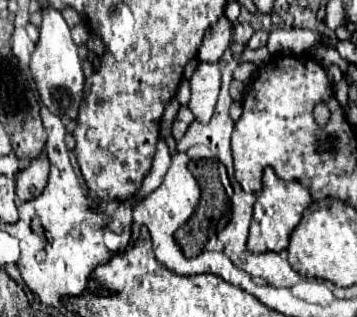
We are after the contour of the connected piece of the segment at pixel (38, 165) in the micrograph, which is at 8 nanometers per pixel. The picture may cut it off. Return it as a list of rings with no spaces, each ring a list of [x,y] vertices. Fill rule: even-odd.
[[[41,154],[17,174],[17,198],[21,202],[37,198],[47,186],[47,176],[49,176],[49,160],[45,154]]]

